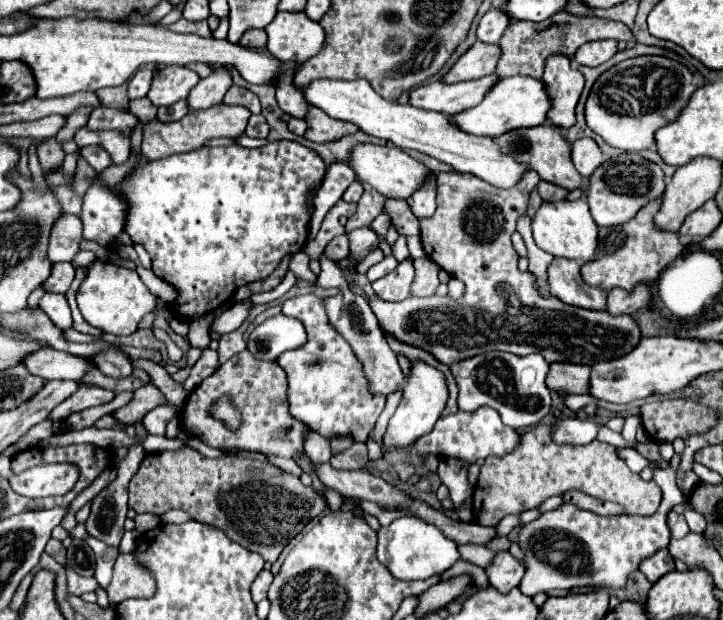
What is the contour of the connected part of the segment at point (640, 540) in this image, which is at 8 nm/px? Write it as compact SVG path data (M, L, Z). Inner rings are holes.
M674 454L666 470L655 469L653 480L658 486L666 486L666 496L660 508L652 516L598 516L580 510L574 504L562 504L558 510L544 512L532 524L520 528L520 550L526 554L528 570L520 582L520 590L526 596L536 596L550 590L570 588L622 588L628 576L640 566L640 562L652 556L658 548L666 548L670 542L670 530L666 528L666 514L672 506L683 505L690 531L702 534L706 529L705 518L682 496L676 486L676 472L681 455Z

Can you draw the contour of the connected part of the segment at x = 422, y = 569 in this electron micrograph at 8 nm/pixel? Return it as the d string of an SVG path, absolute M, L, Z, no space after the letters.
M402 516L396 518L390 526L380 528L378 560L398 580L426 580L430 576L440 576L450 566L454 566L460 560L460 554L458 554L458 544L446 538L436 526L414 516Z

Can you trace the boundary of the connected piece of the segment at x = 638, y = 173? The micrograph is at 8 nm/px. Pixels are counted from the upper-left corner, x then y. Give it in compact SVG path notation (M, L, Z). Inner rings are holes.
M622 152L618 158L604 162L590 178L590 188L586 200L592 212L592 218L598 226L618 226L628 222L636 212L648 202L664 194L664 172L658 164L644 160L640 154Z

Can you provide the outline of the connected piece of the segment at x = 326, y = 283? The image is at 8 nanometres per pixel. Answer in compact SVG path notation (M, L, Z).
M324 254L320 256L320 268L322 268L322 272L318 274L316 284L324 286L324 288L336 286L336 288L340 288L340 290L346 290L346 288L348 288L348 282L346 282L346 278L342 276L342 270L338 268L338 264L332 262L330 258L326 258Z

